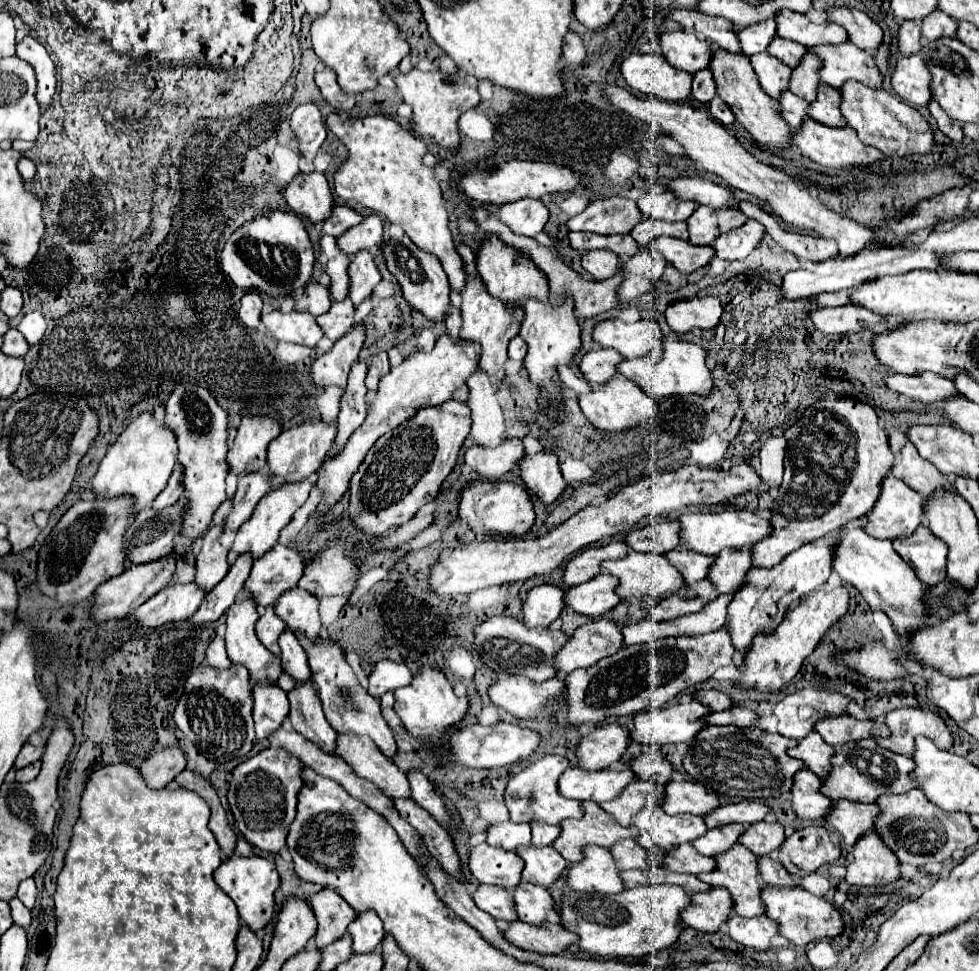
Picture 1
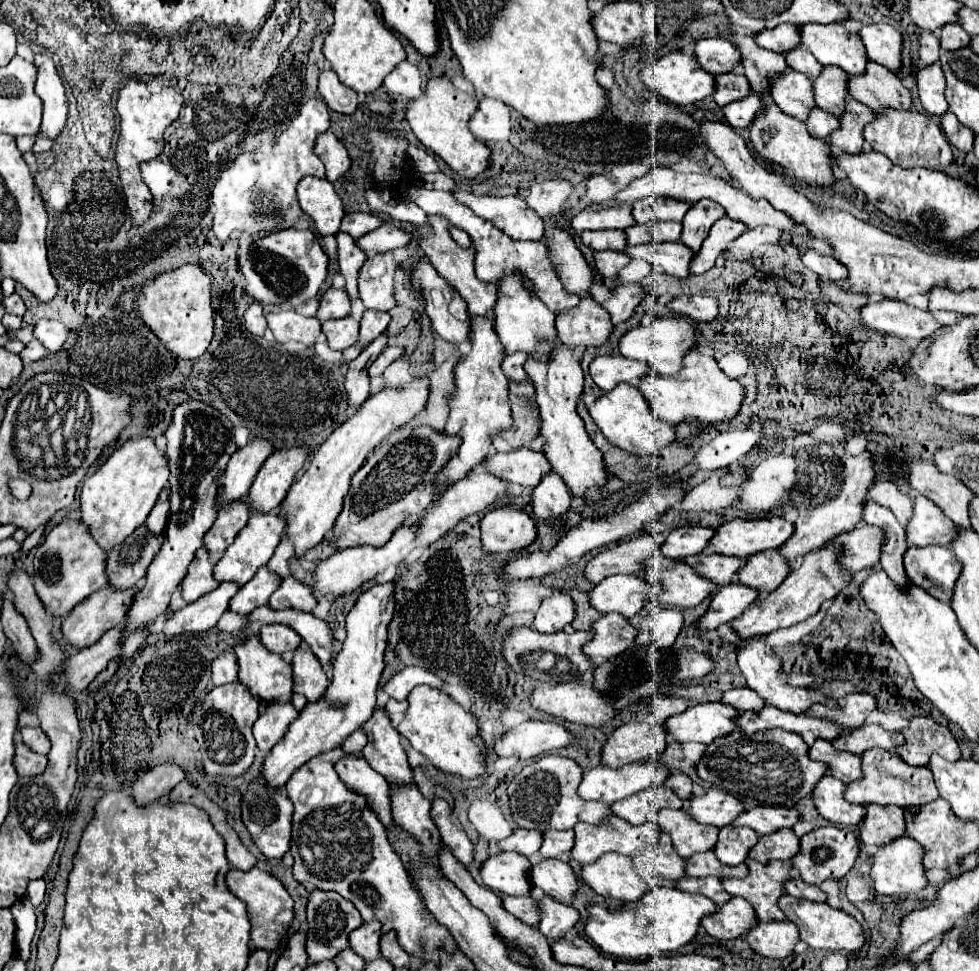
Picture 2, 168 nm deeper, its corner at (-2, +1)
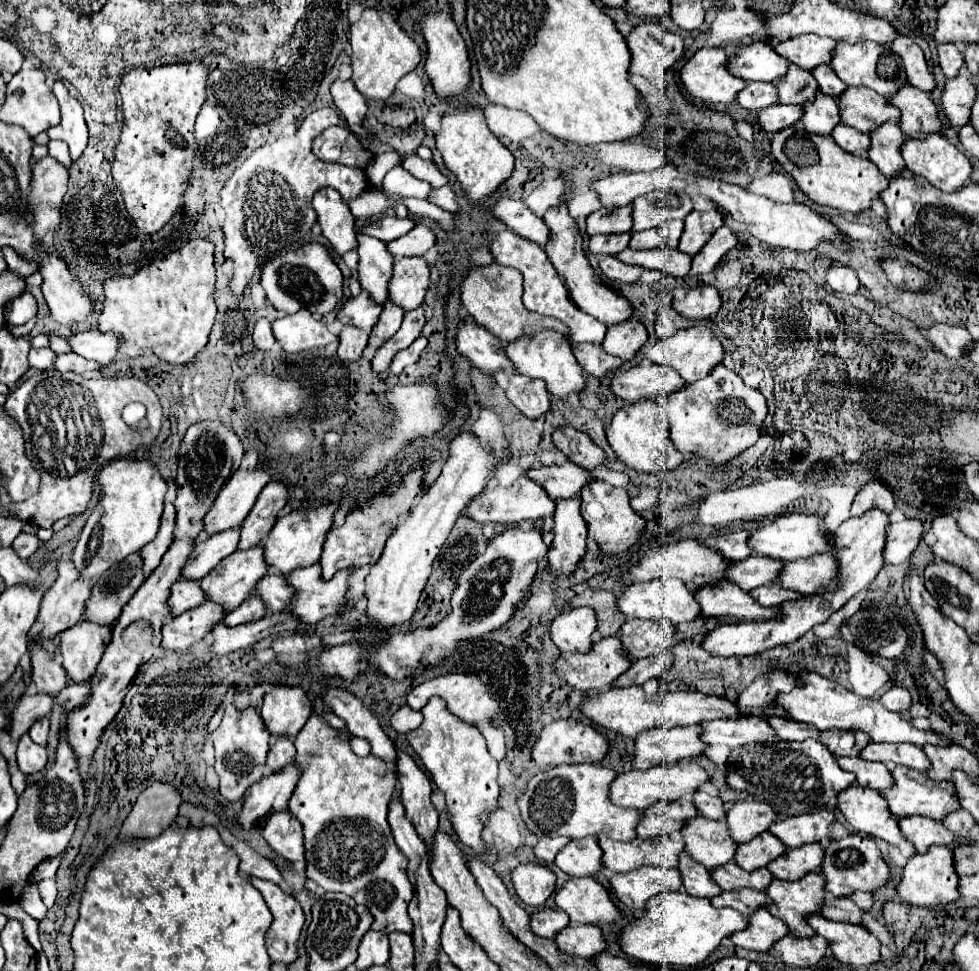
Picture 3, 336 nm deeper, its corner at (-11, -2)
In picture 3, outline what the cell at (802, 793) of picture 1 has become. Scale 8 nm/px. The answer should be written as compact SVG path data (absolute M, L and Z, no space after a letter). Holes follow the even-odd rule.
M851 785L837 795L837 807L855 831L869 833L873 837L881 837L889 843L899 845L905 857L911 857L915 853L913 845L909 845L909 841L901 837L897 817L889 813L885 799L877 791Z

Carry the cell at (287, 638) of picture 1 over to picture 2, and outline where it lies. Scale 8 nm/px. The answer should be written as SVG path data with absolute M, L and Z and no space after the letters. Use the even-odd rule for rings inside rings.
M296 650L294 654L294 692L308 698L308 702L318 702L324 696L324 690L328 690L328 674L324 668L320 668L318 658L312 652Z

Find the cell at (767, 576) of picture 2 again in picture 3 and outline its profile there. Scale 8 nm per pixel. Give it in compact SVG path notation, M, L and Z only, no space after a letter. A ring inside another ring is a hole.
M817 553L797 561L787 561L777 577L777 585L803 595L813 595L835 589L835 571L837 561L833 553Z

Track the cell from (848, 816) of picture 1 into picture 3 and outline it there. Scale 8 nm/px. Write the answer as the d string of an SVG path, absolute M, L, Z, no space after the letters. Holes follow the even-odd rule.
M899 817L897 819L901 835L913 843L917 853L925 853L929 845L947 845L951 847L955 841L961 841L959 837L951 835L939 821L927 819L927 817Z

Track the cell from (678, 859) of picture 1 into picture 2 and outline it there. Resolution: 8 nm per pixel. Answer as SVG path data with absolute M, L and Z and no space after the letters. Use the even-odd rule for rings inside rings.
M700 852L694 854L692 858L686 860L686 874L694 876L694 878L708 878L708 876L716 876L716 878L744 878L748 874L748 866L746 864L738 864L738 866L724 866L716 854L710 852Z

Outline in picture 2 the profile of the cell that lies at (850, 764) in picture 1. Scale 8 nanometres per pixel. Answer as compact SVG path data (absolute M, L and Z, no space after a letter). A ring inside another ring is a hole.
M888 750L864 752L862 770L864 770L864 778L846 786L844 796L852 804L880 804L880 806L894 804L900 808L912 808L912 806L922 806L922 804L928 804L940 798L930 768L928 766L918 766L918 768L908 766L894 752L888 752Z

